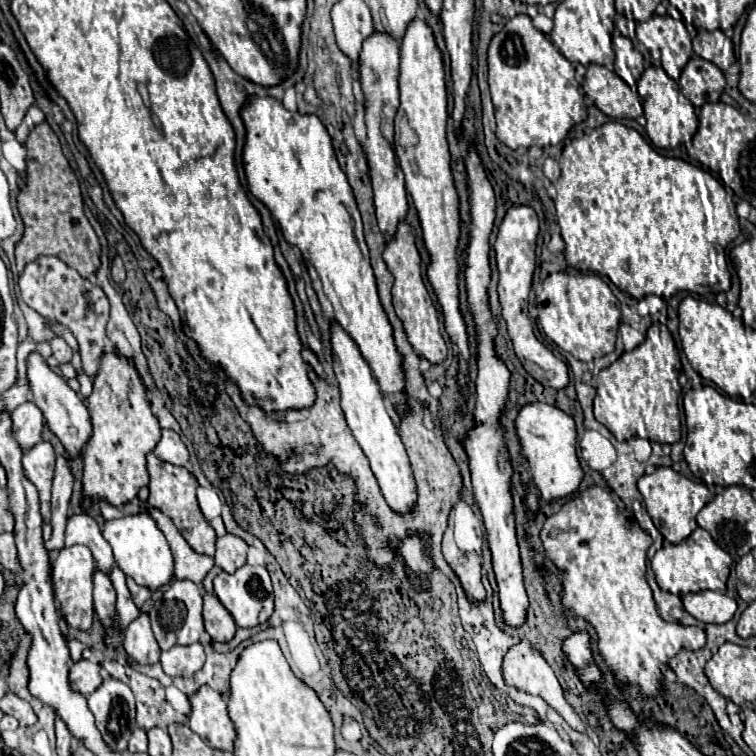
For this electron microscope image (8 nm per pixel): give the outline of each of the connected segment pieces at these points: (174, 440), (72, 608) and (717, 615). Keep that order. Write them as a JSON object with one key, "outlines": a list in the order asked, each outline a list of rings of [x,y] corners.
{"outlines":[[[[162,430],[162,438],[158,446],[154,448],[154,454],[170,464],[186,466],[188,464],[188,450],[182,442],[182,438],[174,430]]],[[[70,546],[62,548],[54,566],[52,566],[52,582],[54,582],[54,596],[60,610],[60,616],[68,622],[68,626],[76,630],[90,630],[94,622],[94,576],[96,564],[92,552],[86,546]]],[[[702,590],[696,594],[682,596],[684,608],[704,624],[724,624],[736,612],[736,602],[722,592]]]]}

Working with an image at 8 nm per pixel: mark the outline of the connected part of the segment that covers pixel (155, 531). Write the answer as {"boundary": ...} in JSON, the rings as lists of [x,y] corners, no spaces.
{"boundary":[[[146,512],[138,516],[124,516],[112,522],[104,522],[102,534],[114,552],[116,564],[126,572],[126,576],[132,576],[136,584],[146,586],[150,592],[156,592],[174,578],[174,558],[170,546],[156,522]]]}

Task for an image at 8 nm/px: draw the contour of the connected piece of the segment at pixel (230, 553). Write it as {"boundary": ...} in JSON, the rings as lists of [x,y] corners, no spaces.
{"boundary":[[[226,534],[216,542],[216,566],[220,566],[228,574],[234,574],[238,568],[246,564],[246,552],[248,544],[242,538]]]}

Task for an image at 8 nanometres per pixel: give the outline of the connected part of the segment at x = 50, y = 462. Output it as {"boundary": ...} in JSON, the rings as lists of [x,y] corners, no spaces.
{"boundary":[[[44,440],[38,442],[34,448],[30,448],[22,458],[26,476],[38,488],[44,522],[50,520],[50,488],[52,488],[52,474],[54,474],[54,458],[56,456],[50,442],[44,442]]]}

